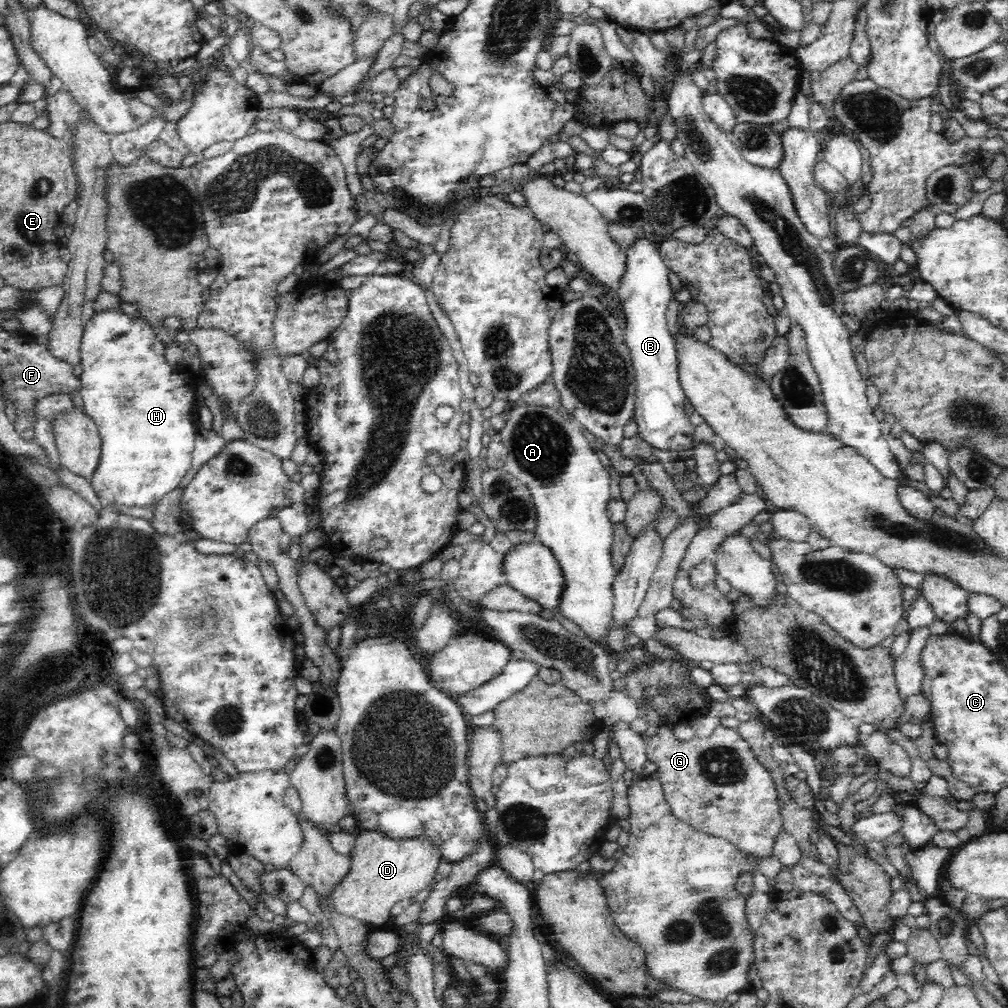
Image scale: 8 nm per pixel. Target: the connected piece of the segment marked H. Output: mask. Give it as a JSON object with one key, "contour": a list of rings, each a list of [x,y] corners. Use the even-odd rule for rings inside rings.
{"contour":[[[115,310],[96,311],[86,323],[80,357],[84,410],[98,426],[101,437],[100,460],[90,478],[93,489],[104,504],[154,509],[164,494],[178,488],[192,466],[200,405],[196,395],[203,379],[200,374],[190,374],[183,366],[172,366],[166,360],[166,346],[146,319]]]}

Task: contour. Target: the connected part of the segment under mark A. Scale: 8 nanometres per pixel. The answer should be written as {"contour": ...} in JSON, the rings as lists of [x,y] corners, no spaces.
{"contour":[[[526,400],[511,404],[504,428],[497,434],[508,452],[503,470],[530,489],[538,515],[539,526],[534,533],[536,541],[554,552],[564,571],[566,588],[558,606],[560,614],[578,624],[590,640],[604,644],[608,636],[607,624],[613,618],[612,583],[616,576],[611,559],[613,522],[607,515],[607,504],[611,499],[611,474],[598,460],[594,444],[583,436],[582,426],[571,417],[564,417],[557,409],[531,404]]]}

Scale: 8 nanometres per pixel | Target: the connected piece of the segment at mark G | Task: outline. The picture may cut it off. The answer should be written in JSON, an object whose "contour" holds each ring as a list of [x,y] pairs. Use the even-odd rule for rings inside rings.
{"contour":[[[719,723],[708,738],[694,736],[682,741],[670,727],[662,725],[658,728],[658,733],[650,738],[646,737],[646,741],[648,760],[657,766],[658,779],[676,817],[700,832],[726,839],[755,858],[764,859],[772,855],[778,834],[785,831],[778,789],[774,788],[772,775],[756,759],[750,745],[740,737],[736,729]]]}

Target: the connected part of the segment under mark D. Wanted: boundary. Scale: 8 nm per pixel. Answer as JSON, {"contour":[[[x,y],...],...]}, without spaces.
{"contour":[[[357,828],[354,831],[355,844],[350,852],[350,872],[347,878],[328,896],[329,906],[336,908],[341,914],[352,916],[371,924],[374,928],[382,928],[389,922],[391,910],[395,904],[405,898],[414,897],[426,886],[433,883],[438,864],[442,862],[442,845],[432,837],[390,837],[380,829]]]}

